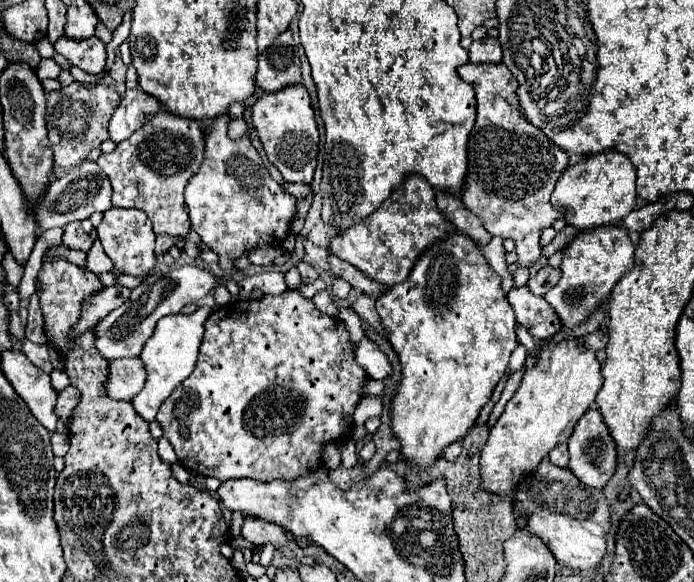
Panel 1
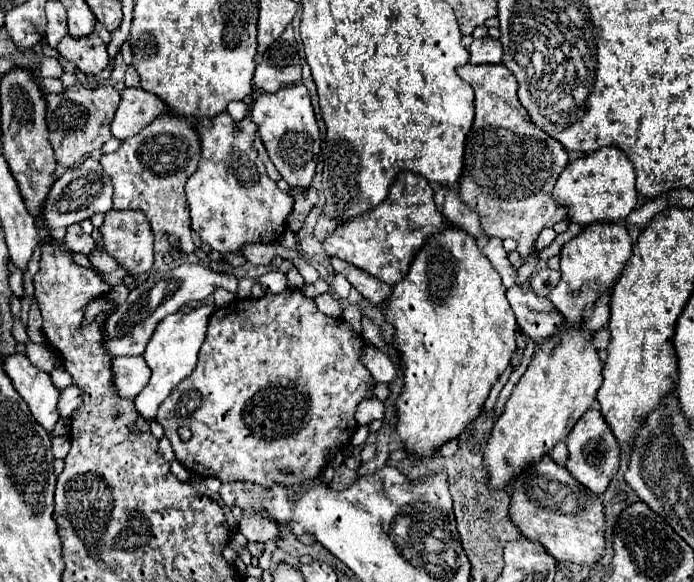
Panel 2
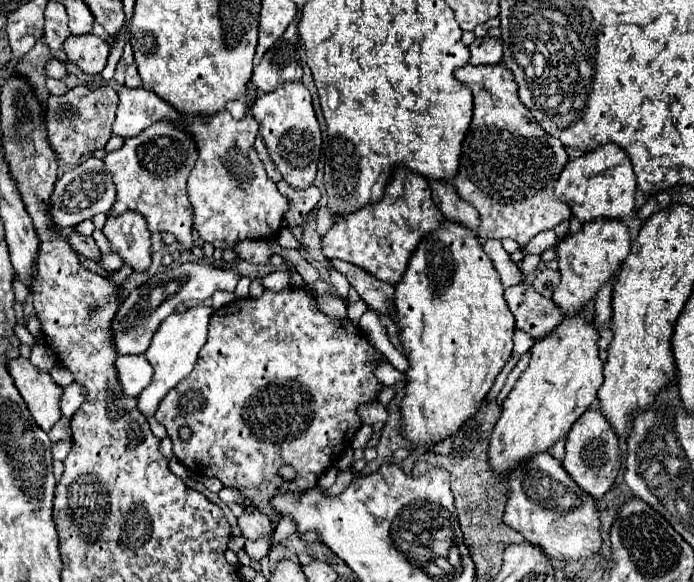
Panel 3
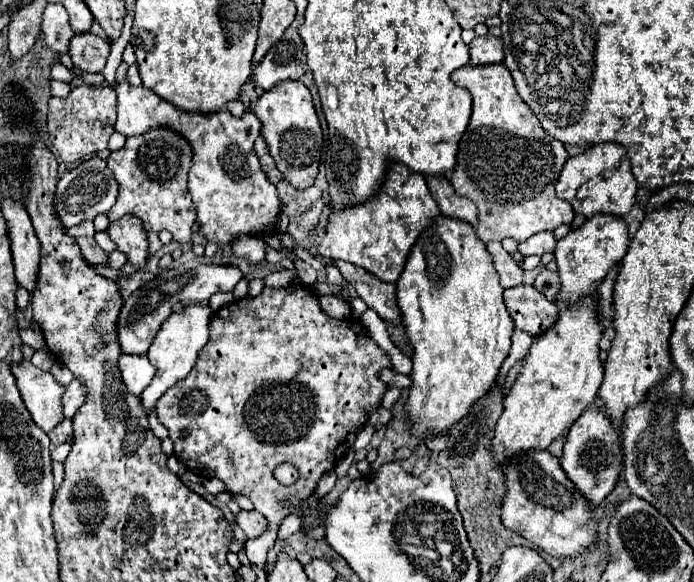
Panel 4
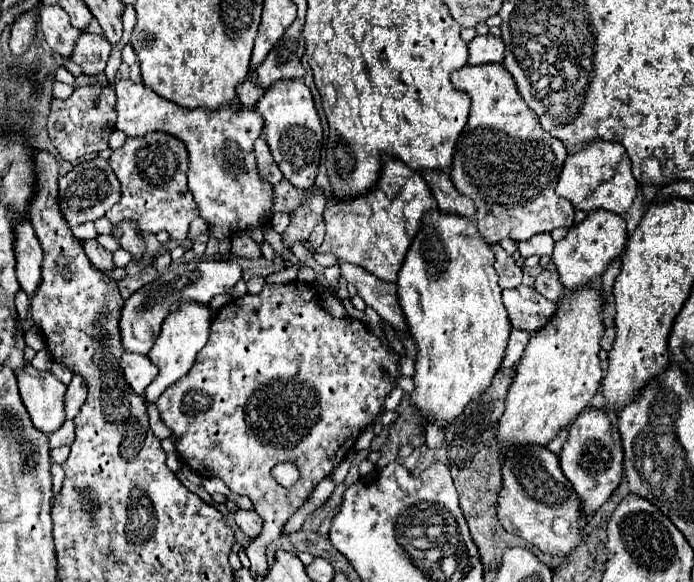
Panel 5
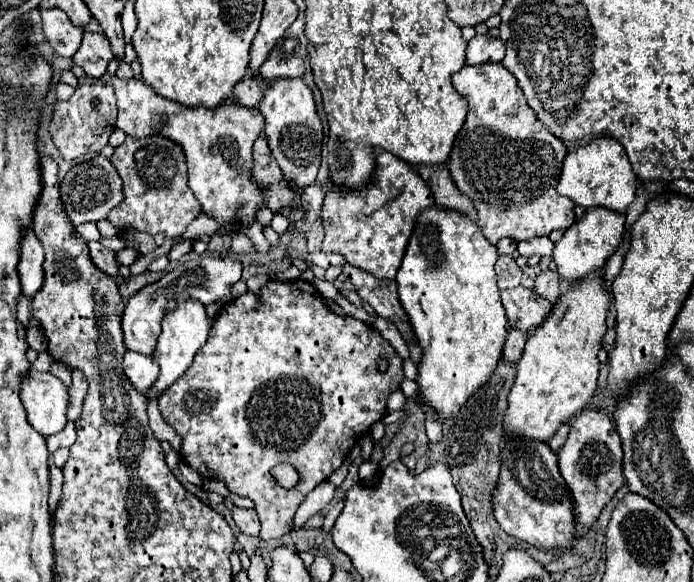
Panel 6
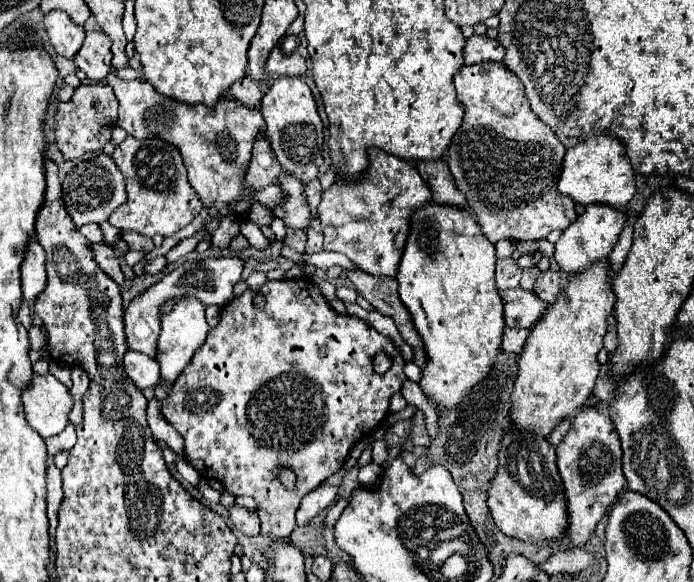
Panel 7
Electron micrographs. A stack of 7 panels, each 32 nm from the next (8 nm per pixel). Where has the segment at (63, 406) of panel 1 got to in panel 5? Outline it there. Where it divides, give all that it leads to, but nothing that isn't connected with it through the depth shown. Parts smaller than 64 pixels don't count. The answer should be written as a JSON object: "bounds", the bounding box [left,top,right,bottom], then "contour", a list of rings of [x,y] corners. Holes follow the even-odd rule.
{"bounds":[64,376,86,418],"contour":[[[74,376],[68,390],[66,390],[66,396],[64,396],[64,410],[66,410],[66,418],[74,418],[78,412],[80,412],[80,406],[84,404],[86,400],[86,386],[84,386],[84,380],[80,376]]]}

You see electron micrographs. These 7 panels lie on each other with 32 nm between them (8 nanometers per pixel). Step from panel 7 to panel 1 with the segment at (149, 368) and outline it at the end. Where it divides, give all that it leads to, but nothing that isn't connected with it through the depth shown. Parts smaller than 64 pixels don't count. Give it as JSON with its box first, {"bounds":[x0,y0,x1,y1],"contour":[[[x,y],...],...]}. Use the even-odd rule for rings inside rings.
{"bounds":[104,358,144,400],"contour":[[[122,358],[110,364],[104,390],[112,400],[130,400],[144,386],[144,366],[140,358]]]}

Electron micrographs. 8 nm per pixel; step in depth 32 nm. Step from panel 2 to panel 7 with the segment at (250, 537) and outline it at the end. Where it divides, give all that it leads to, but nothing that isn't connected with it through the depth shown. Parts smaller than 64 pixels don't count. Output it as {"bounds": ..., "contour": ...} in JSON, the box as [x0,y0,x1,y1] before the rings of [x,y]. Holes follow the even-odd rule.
{"bounds":[230,506,260,536],"contour":[[[232,506],[230,508],[230,518],[234,522],[234,526],[246,534],[246,536],[258,536],[260,532],[260,520],[258,520],[258,514],[254,510],[246,510],[242,506]]]}

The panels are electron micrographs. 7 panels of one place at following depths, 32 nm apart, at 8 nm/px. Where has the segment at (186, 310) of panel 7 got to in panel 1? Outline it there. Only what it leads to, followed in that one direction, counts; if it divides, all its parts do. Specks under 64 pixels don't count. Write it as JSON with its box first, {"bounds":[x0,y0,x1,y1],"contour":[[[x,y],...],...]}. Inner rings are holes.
{"bounds":[132,306,212,422],"contour":[[[202,306],[198,308],[194,314],[184,316],[184,314],[174,314],[174,316],[164,316],[158,324],[154,334],[148,338],[146,346],[140,352],[140,360],[144,364],[146,370],[146,384],[144,388],[132,398],[132,406],[136,410],[138,416],[142,416],[146,422],[152,422],[156,418],[156,412],[160,408],[160,404],[172,394],[172,390],[186,380],[196,364],[196,356],[198,356],[198,348],[200,348],[200,338],[204,334],[204,320],[208,318],[208,314],[212,312],[212,308]]]}

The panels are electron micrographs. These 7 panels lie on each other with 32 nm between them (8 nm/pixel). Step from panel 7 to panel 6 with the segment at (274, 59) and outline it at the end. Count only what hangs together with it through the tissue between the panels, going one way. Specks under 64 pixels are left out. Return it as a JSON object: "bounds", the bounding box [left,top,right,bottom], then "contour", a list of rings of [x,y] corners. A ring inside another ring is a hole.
{"bounds":[258,22,306,84],"contour":[[[304,22],[302,26],[292,24],[276,42],[266,62],[260,66],[258,78],[264,84],[270,84],[272,80],[278,78],[300,78],[304,74],[304,56],[306,56]]]}

